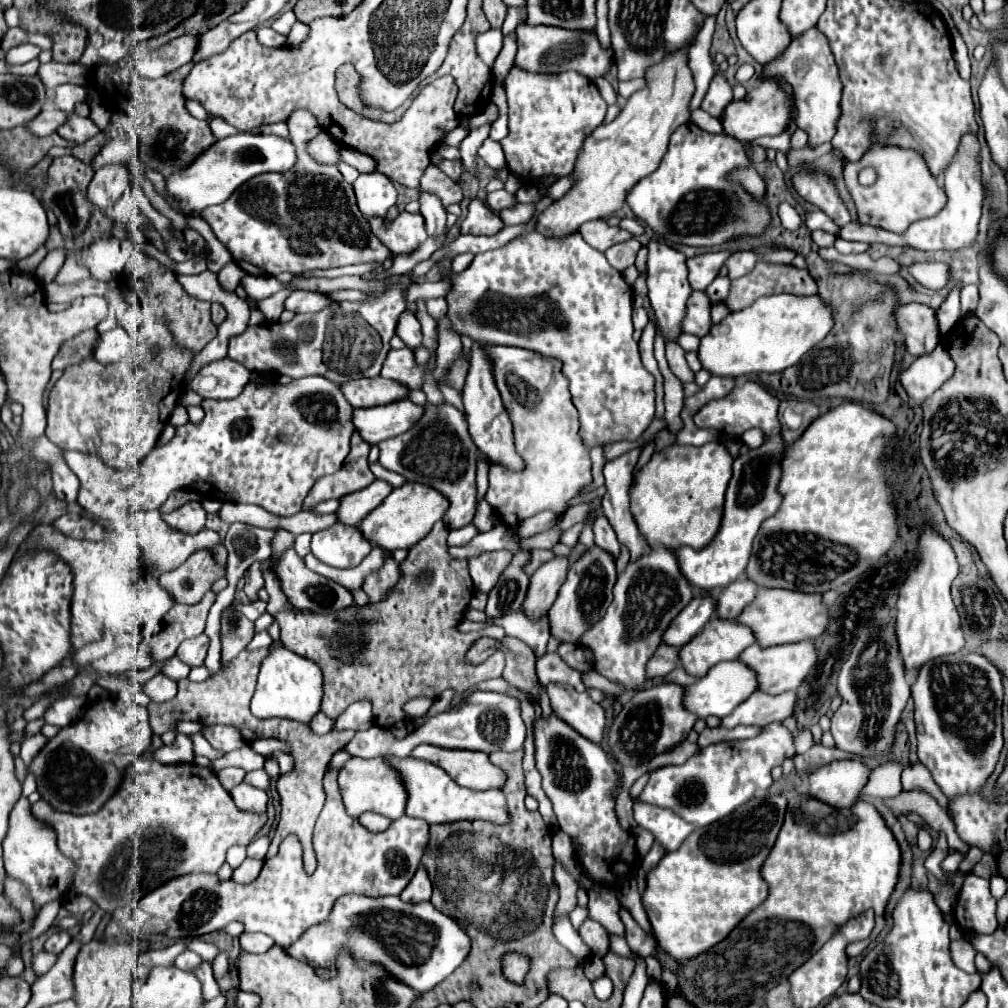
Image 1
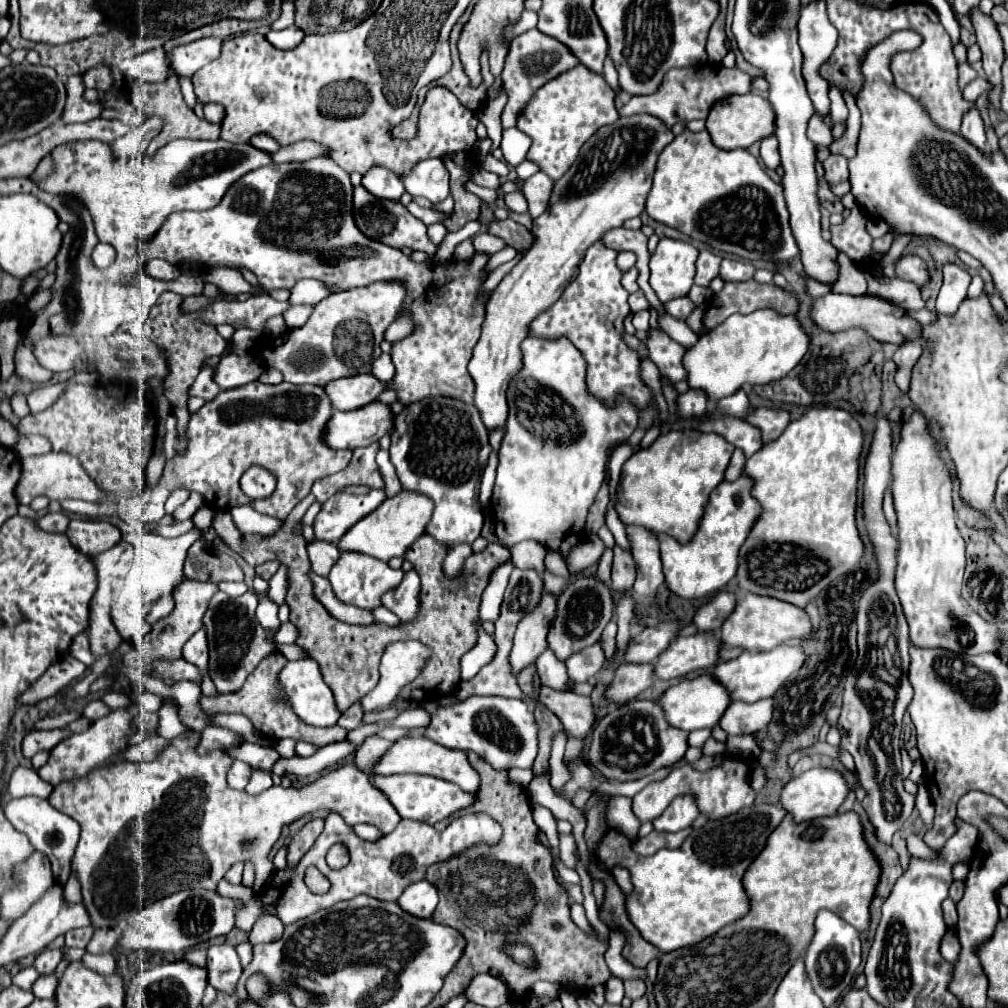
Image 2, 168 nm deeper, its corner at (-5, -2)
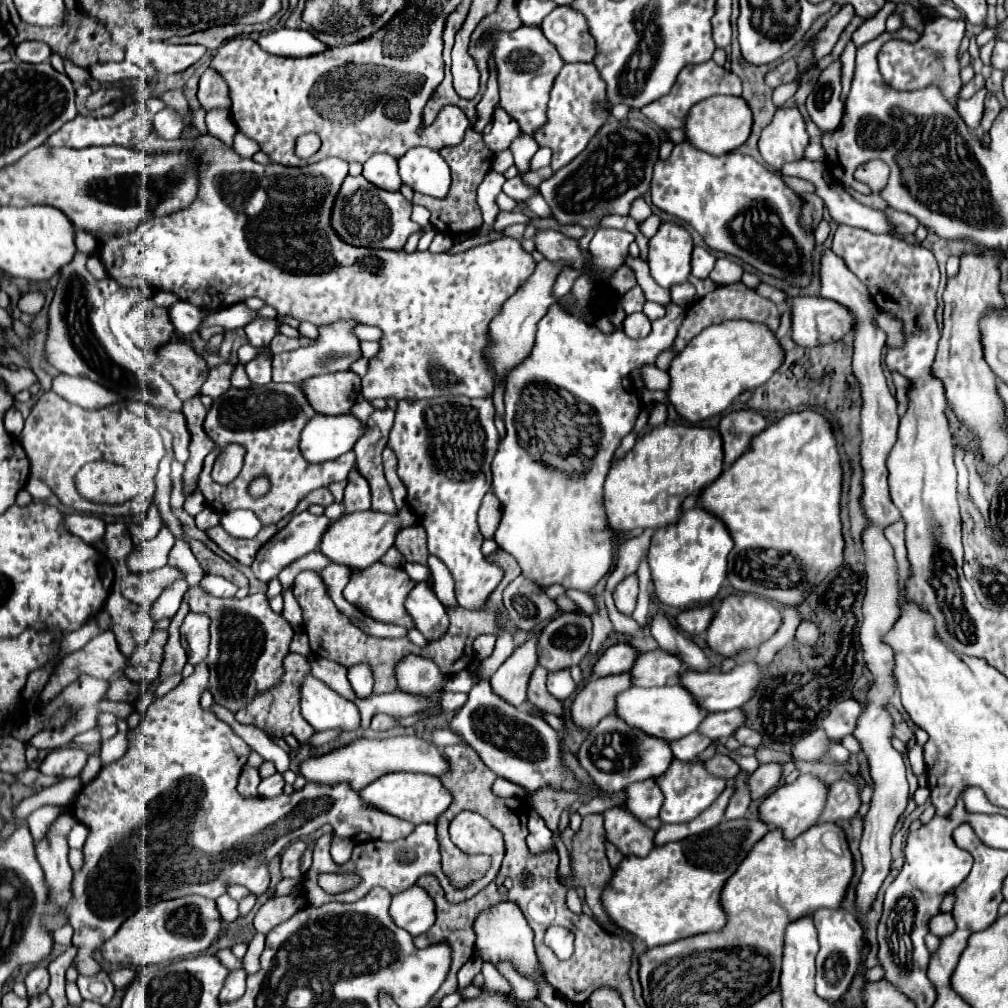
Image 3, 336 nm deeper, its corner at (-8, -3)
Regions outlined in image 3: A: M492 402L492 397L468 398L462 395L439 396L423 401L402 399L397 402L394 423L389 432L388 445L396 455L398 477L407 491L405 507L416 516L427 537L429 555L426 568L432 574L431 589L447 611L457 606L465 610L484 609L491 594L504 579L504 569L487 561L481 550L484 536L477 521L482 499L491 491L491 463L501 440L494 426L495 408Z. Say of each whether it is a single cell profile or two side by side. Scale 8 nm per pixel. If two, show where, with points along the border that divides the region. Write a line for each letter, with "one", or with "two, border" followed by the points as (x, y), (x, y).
A: two, border (429, 554), (435, 555), (451, 575), (454, 582), (453, 590), (457, 605)

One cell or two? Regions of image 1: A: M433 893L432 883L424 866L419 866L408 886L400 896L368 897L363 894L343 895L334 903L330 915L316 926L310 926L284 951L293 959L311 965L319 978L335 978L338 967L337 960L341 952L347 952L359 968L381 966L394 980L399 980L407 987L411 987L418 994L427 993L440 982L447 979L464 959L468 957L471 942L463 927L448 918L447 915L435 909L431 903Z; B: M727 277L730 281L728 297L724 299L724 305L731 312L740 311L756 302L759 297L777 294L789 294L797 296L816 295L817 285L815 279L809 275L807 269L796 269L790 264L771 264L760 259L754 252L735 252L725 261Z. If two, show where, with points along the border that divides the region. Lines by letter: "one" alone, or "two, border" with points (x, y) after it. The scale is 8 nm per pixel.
A: two, border (399, 898), (412, 903), (430, 902)
B: two, border (759, 258), (748, 272), (731, 280)

